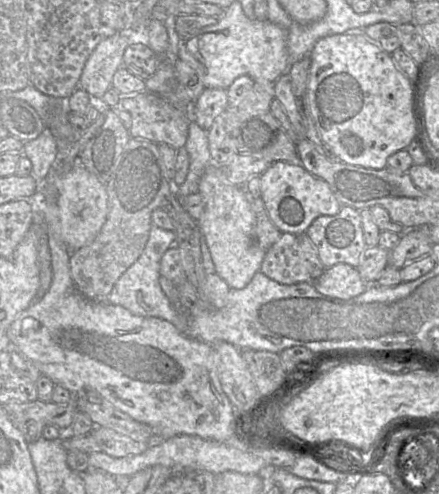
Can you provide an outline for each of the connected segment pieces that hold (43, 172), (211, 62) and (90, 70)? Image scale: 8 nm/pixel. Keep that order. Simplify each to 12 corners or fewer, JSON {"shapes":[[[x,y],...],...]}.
{"shapes":[[[48,129],[23,143],[31,175],[41,185],[56,159],[57,142]],[[241,2],[180,37],[177,58],[205,88],[243,75],[274,83],[288,32]],[[128,32],[102,38],[79,88],[102,98],[123,67]]]}

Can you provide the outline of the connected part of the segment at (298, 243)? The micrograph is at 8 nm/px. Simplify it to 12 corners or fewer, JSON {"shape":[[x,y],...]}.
{"shape":[[282,233],[260,272],[280,284],[311,283],[325,267],[304,234]]}

